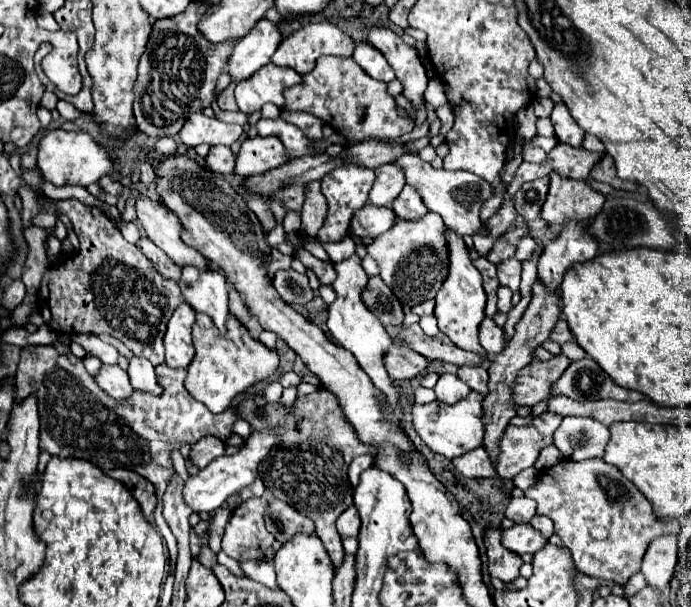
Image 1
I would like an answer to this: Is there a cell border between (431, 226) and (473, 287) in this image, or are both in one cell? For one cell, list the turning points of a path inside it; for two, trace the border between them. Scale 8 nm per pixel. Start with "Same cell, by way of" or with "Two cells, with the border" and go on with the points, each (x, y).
Two cells, with the border (434, 299), (448, 275), (448, 246), (446, 246), (443, 234), (446, 226)

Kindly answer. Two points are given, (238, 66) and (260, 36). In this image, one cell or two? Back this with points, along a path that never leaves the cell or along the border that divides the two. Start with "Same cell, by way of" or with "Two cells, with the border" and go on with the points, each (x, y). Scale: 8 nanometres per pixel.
Same cell, by way of (257, 55)

